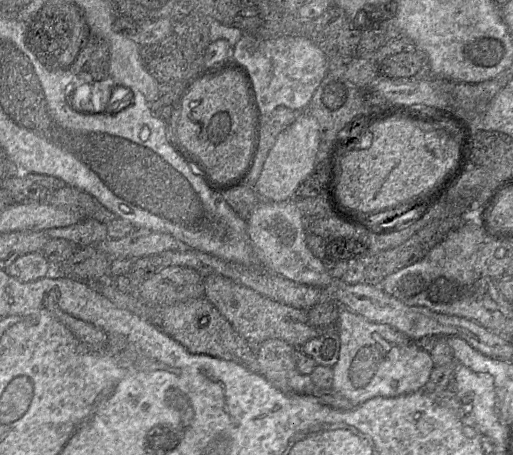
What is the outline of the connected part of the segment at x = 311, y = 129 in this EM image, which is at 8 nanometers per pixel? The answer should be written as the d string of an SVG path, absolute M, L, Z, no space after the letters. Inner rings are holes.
M303 110L292 124L277 135L274 145L269 150L254 185L258 195L263 200L273 202L292 199L299 184L311 176L320 142L320 134L315 120L306 110Z

